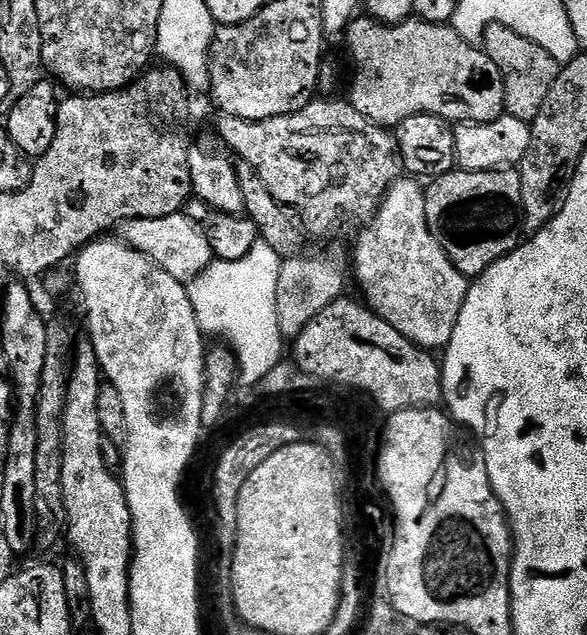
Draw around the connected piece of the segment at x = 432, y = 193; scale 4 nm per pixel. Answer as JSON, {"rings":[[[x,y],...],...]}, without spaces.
{"rings":[[[516,168],[503,170],[454,169],[427,183],[426,220],[446,256],[465,278],[475,280],[490,264],[502,260],[520,245],[524,230],[522,180]]]}

